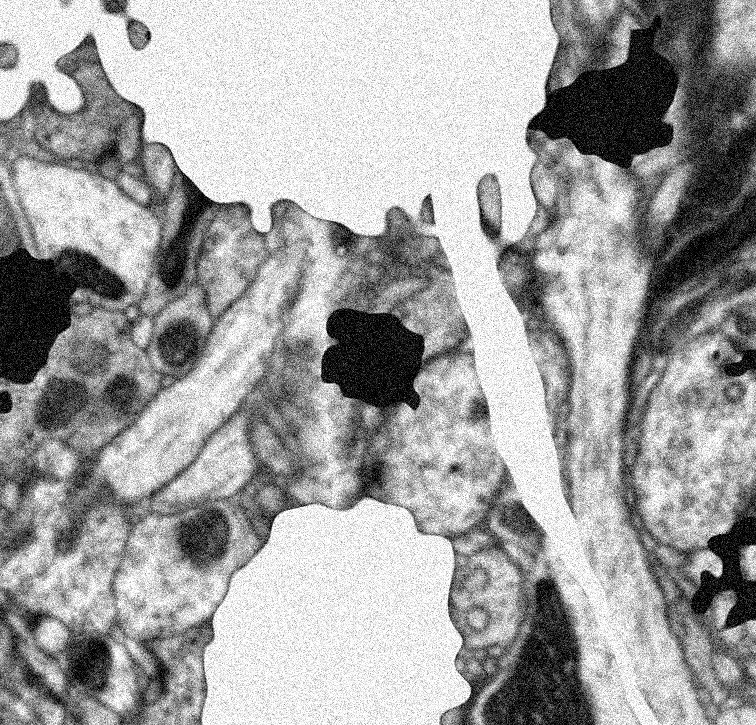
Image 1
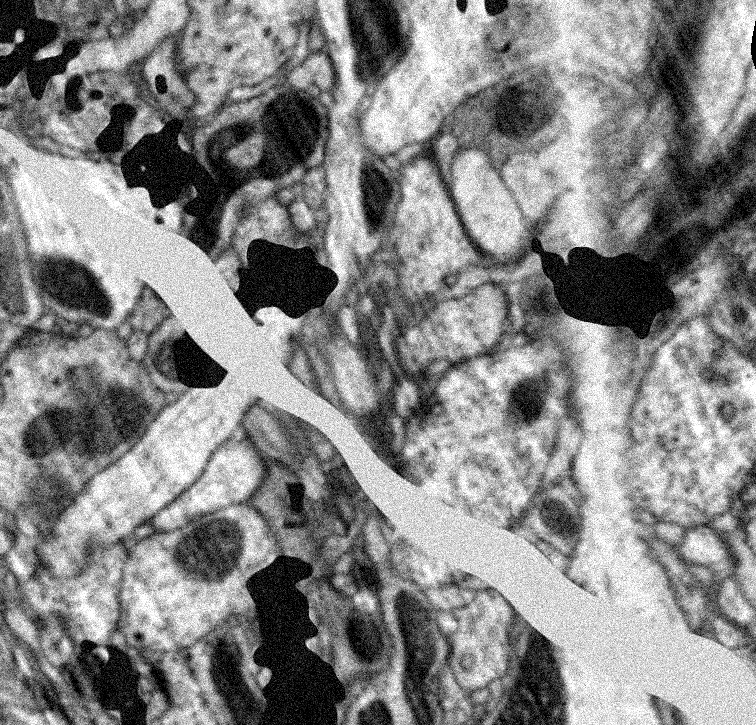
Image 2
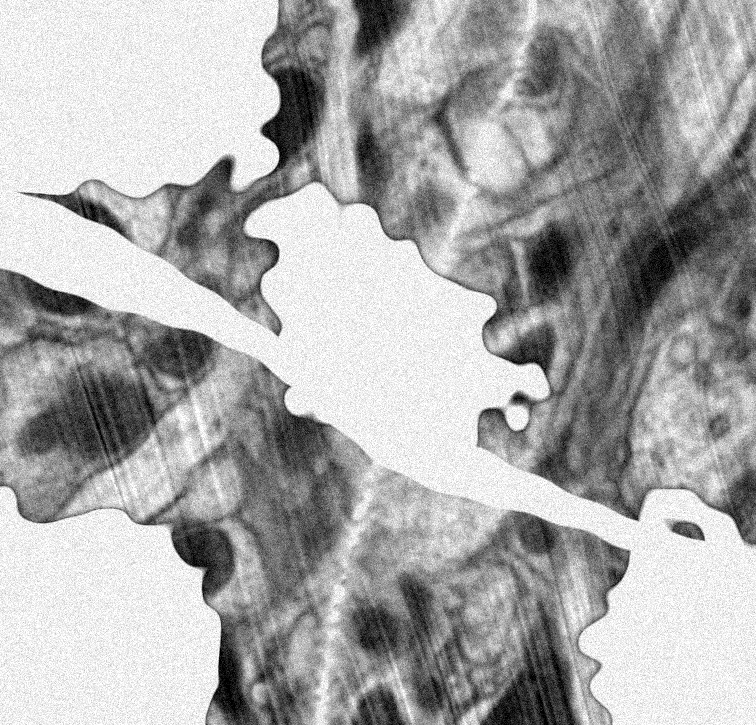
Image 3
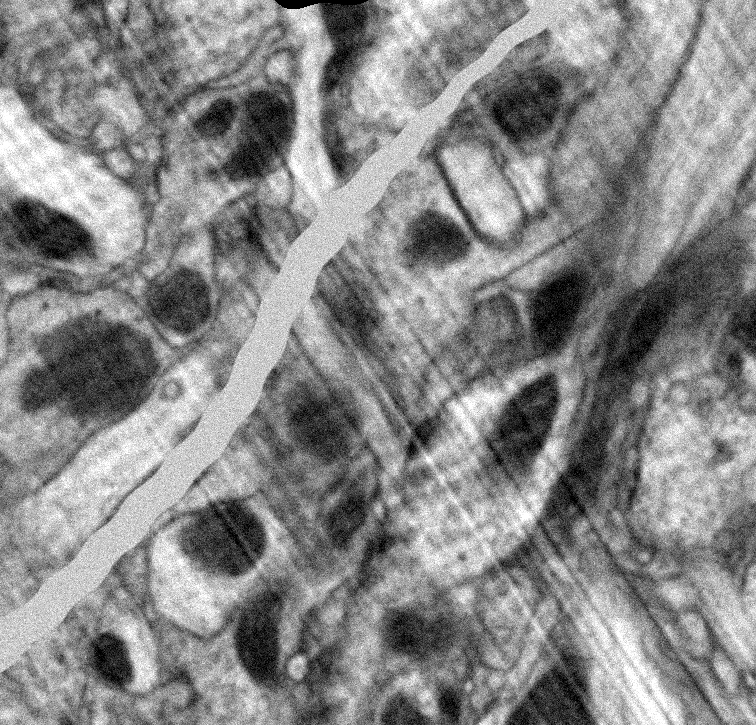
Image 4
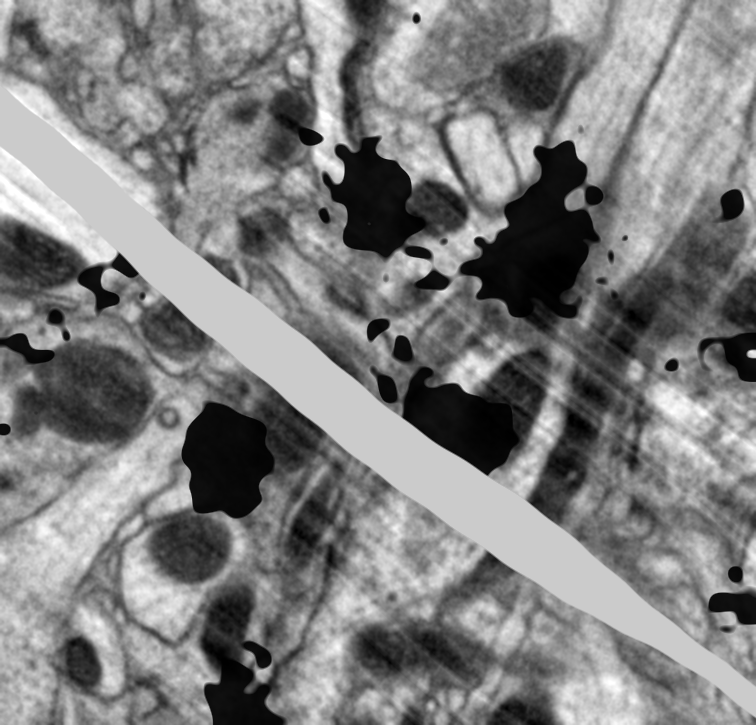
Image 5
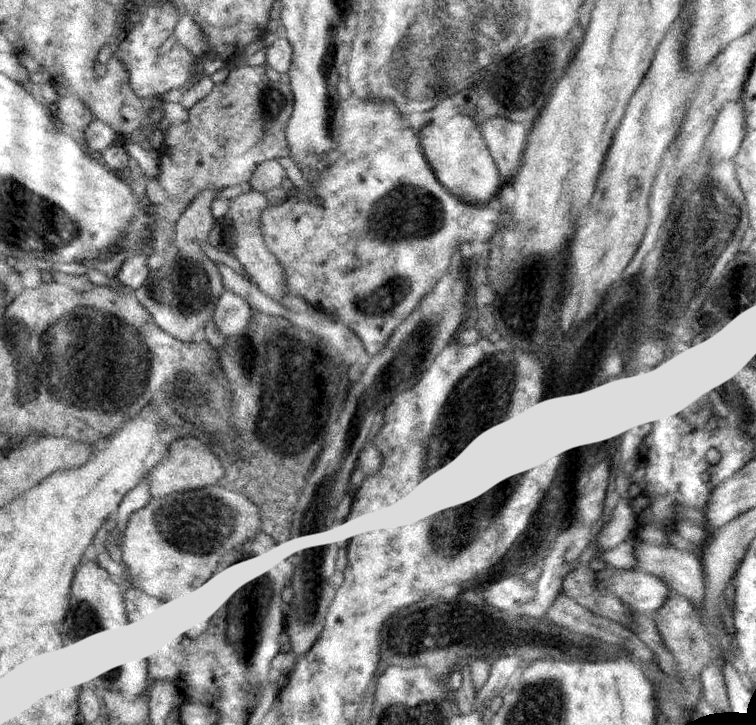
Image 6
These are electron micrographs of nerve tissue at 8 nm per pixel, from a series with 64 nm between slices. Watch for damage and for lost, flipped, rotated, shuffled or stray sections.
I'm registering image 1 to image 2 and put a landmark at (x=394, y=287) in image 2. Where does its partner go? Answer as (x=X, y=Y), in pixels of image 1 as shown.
(x=367, y=283)

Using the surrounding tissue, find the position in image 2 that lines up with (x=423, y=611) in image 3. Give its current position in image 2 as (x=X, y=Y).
(x=418, y=631)

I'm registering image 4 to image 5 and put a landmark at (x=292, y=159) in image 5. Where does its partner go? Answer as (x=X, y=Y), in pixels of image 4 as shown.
(x=268, y=164)

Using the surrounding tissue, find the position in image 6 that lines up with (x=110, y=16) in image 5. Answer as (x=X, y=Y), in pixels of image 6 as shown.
(x=86, y=11)

